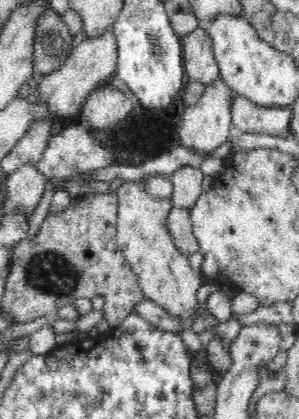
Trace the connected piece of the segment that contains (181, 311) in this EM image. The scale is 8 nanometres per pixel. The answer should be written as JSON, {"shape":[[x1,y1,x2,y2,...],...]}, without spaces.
{"shape":[[125,182,116,192,119,193,116,240,120,252,137,276,142,295,164,309,166,315,172,317,176,323,181,323,185,329,190,328,201,305,196,293,202,281,197,276,197,271,193,271,187,256,178,250,173,238,166,231,165,219,173,206,172,200,147,194,141,182]]}

